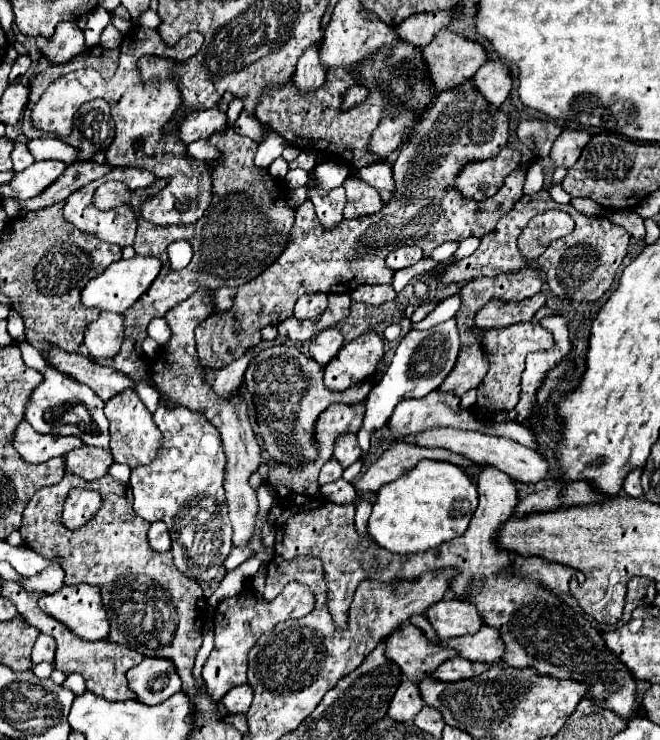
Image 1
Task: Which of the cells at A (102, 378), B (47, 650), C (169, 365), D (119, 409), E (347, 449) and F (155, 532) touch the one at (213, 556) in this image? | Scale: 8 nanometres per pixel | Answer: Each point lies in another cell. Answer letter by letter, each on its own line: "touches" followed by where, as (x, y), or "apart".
A: apart
B: apart
C: touches (225, 465)
D: touches (160, 443)
E: apart
F: touches (167, 529)

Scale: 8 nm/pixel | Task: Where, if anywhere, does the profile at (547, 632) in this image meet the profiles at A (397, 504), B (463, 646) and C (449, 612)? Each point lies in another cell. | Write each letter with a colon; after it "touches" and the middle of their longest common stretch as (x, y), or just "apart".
A: touches (440, 543)
B: touches (497, 637)
C: touches (470, 604)

